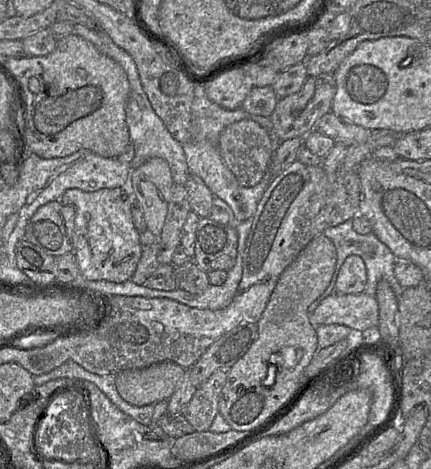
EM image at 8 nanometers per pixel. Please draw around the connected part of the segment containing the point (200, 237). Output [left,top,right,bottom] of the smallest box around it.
[193,217,238,272]

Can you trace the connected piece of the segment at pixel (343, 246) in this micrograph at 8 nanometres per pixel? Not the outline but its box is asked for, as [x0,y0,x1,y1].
[307,219,404,314]

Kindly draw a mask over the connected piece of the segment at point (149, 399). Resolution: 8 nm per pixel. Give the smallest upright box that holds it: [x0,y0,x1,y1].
[116,362,186,406]

